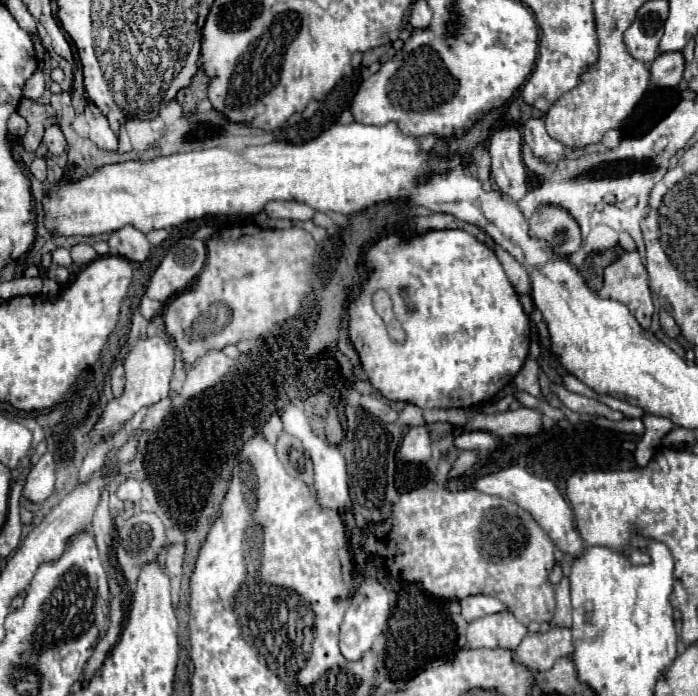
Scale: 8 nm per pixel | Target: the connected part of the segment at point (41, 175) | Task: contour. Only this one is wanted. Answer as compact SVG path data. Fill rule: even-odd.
M36 156L32 160L32 164L30 164L30 172L34 174L34 178L44 182L44 178L46 178L46 158L44 156Z

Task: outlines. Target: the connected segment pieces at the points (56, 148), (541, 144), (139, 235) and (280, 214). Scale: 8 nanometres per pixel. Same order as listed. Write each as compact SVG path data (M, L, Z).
M54 124L54 126L50 126L46 130L46 134L44 134L44 146L48 148L48 152L52 152L56 156L64 154L68 150L68 142L66 142L66 138L64 138L64 134L62 134L62 130L60 130L58 124Z
M530 118L522 126L522 134L524 134L524 142L532 148L532 152L538 158L558 160L558 158L564 156L564 144L560 144L558 140L548 136L542 118Z
M124 226L112 232L108 238L108 244L110 244L110 254L122 256L134 262L144 262L146 256L150 254L150 242L146 240L146 234L132 226Z
M274 200L266 204L266 214L272 218L288 218L292 222L306 222L314 218L314 208L308 208L308 204L300 204L294 200Z

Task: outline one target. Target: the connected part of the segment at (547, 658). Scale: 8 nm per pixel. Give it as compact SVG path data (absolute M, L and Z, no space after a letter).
M552 626L546 634L528 634L514 650L514 658L528 668L548 670L558 658L570 656L572 652L572 630L564 626Z

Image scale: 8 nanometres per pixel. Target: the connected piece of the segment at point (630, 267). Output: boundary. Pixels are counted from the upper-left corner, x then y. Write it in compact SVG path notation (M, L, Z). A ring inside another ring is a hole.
M624 252L614 264L604 270L602 298L612 298L628 306L642 328L650 328L654 304L648 288L648 274L638 252Z

